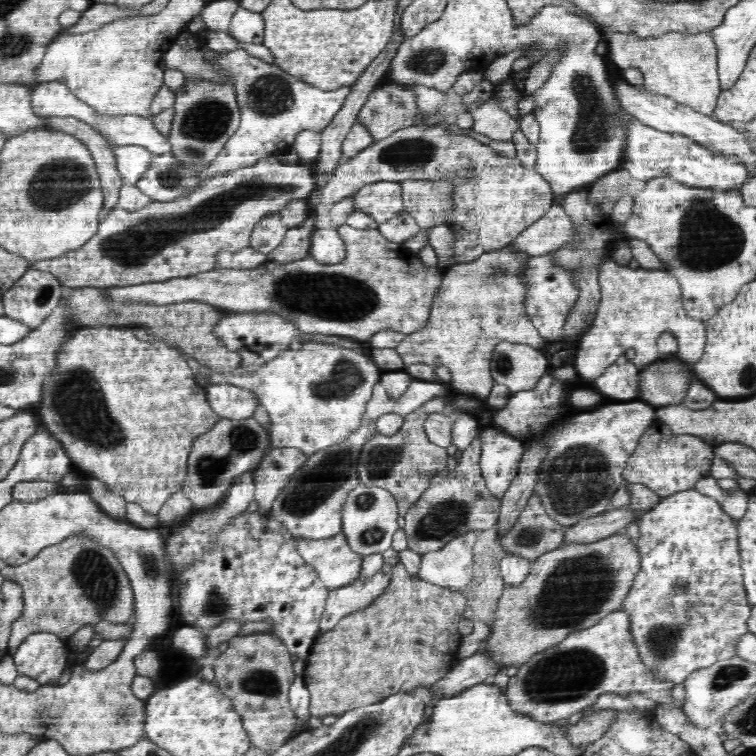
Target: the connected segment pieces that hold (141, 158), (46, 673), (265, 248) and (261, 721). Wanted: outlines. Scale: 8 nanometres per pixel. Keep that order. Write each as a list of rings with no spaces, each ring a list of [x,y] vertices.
[[[136,145],[116,146],[113,151],[122,181],[131,185],[135,185],[142,178],[142,174],[150,168],[155,155],[147,148]]]
[[[51,632],[27,636],[12,654],[17,673],[34,677],[41,685],[58,682],[68,668],[77,664],[75,656],[65,640]]]
[[[279,212],[262,217],[252,230],[249,246],[262,254],[270,254],[284,240],[288,227],[284,224]]]
[[[268,632],[236,635],[228,642],[228,648],[211,659],[214,682],[230,697],[233,709],[241,716],[251,747],[269,754],[288,742],[296,728],[297,716],[289,703],[290,686],[297,676],[292,653],[280,637]]]

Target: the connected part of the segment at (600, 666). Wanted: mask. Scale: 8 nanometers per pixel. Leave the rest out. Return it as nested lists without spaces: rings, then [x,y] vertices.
[[[621,609],[607,614],[598,624],[586,630],[570,633],[560,645],[534,654],[524,666],[519,666],[517,674],[509,678],[505,691],[506,698],[516,710],[545,722],[557,721],[559,718],[568,719],[572,714],[594,705],[604,692],[614,692],[626,699],[633,692],[637,692],[651,698],[657,704],[665,702],[673,686],[662,686],[662,681],[650,682],[650,678],[646,678],[646,670],[642,670],[642,662],[638,662],[638,654],[634,654],[634,641],[630,642],[629,628],[630,617]]]

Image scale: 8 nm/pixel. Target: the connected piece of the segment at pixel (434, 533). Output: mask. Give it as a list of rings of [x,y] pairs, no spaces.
[[[478,438],[463,449],[460,462],[454,470],[440,470],[430,482],[430,487],[405,514],[406,526],[403,527],[407,548],[419,555],[440,550],[454,538],[467,533],[484,531],[497,525],[501,511],[501,497],[487,490],[481,467],[479,466],[482,443]]]

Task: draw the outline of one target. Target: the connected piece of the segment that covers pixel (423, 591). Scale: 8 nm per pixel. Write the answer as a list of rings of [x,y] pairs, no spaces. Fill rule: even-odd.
[[[394,564],[392,580],[390,580],[388,588],[381,594],[381,597],[376,598],[371,606],[341,618],[340,622],[332,630],[321,633],[311,646],[310,654],[305,660],[306,666],[302,677],[304,678],[304,683],[306,683],[306,688],[310,691],[310,708],[308,709],[310,709],[310,716],[313,722],[320,723],[322,718],[329,714],[339,716],[348,712],[348,710],[380,702],[383,698],[396,694],[398,691],[413,691],[417,686],[429,687],[431,684],[438,682],[438,679],[441,679],[452,668],[451,665],[456,660],[458,648],[460,648],[460,642],[462,642],[463,638],[463,635],[458,631],[458,622],[463,617],[462,614],[466,607],[467,600],[463,591],[455,591],[430,582],[416,580],[414,576],[408,574],[402,564]]]

